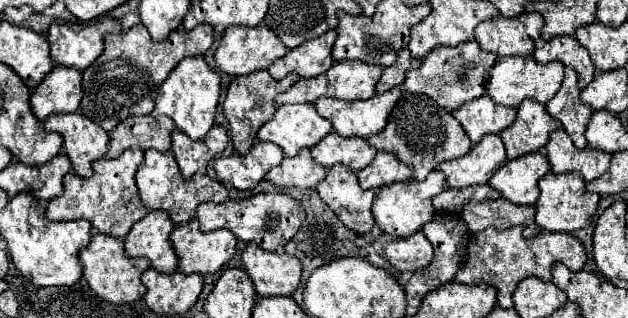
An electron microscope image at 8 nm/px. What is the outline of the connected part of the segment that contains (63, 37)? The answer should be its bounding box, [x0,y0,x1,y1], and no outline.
[48,16,122,70]

